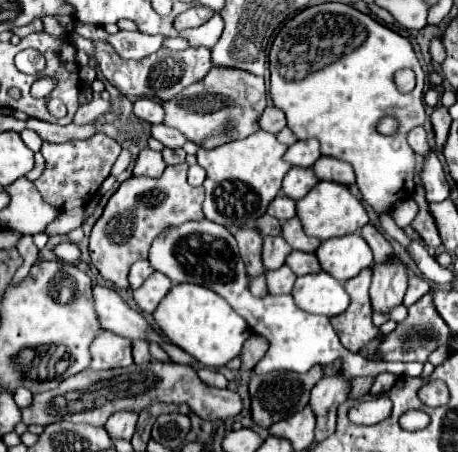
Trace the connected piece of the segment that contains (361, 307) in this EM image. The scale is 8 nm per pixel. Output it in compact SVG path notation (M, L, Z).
M363 269L357 277L345 283L347 293L351 295L351 305L341 315L331 317L331 325L335 327L343 347L351 353L359 353L371 339L379 335L379 329L375 329L371 323L371 275L371 269Z

